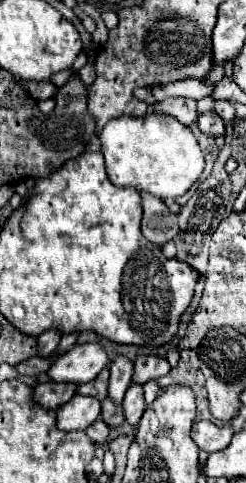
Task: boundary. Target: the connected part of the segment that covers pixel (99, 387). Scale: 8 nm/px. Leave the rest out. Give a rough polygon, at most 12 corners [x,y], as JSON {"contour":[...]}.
{"contour":[[109,367],[91,383],[79,385],[79,395],[103,401],[107,397]]}

